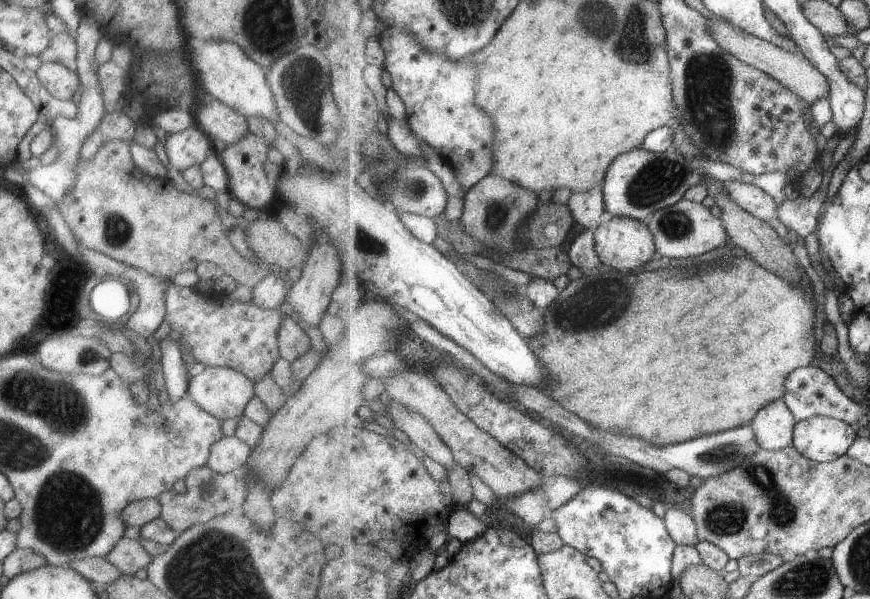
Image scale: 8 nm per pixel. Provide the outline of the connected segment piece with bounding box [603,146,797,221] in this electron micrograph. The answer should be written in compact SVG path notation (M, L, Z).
M673 146L665 152L649 152L645 148L637 147L625 154L620 154L611 164L604 185L607 211L613 216L629 216L639 220L647 219L654 212L673 206L679 202L685 192L695 184L711 184L711 182L745 182L755 184L773 196L779 204L787 200L785 185L794 176L795 166L791 170L770 172L763 176L745 174L731 164L721 164L702 158L685 158Z

